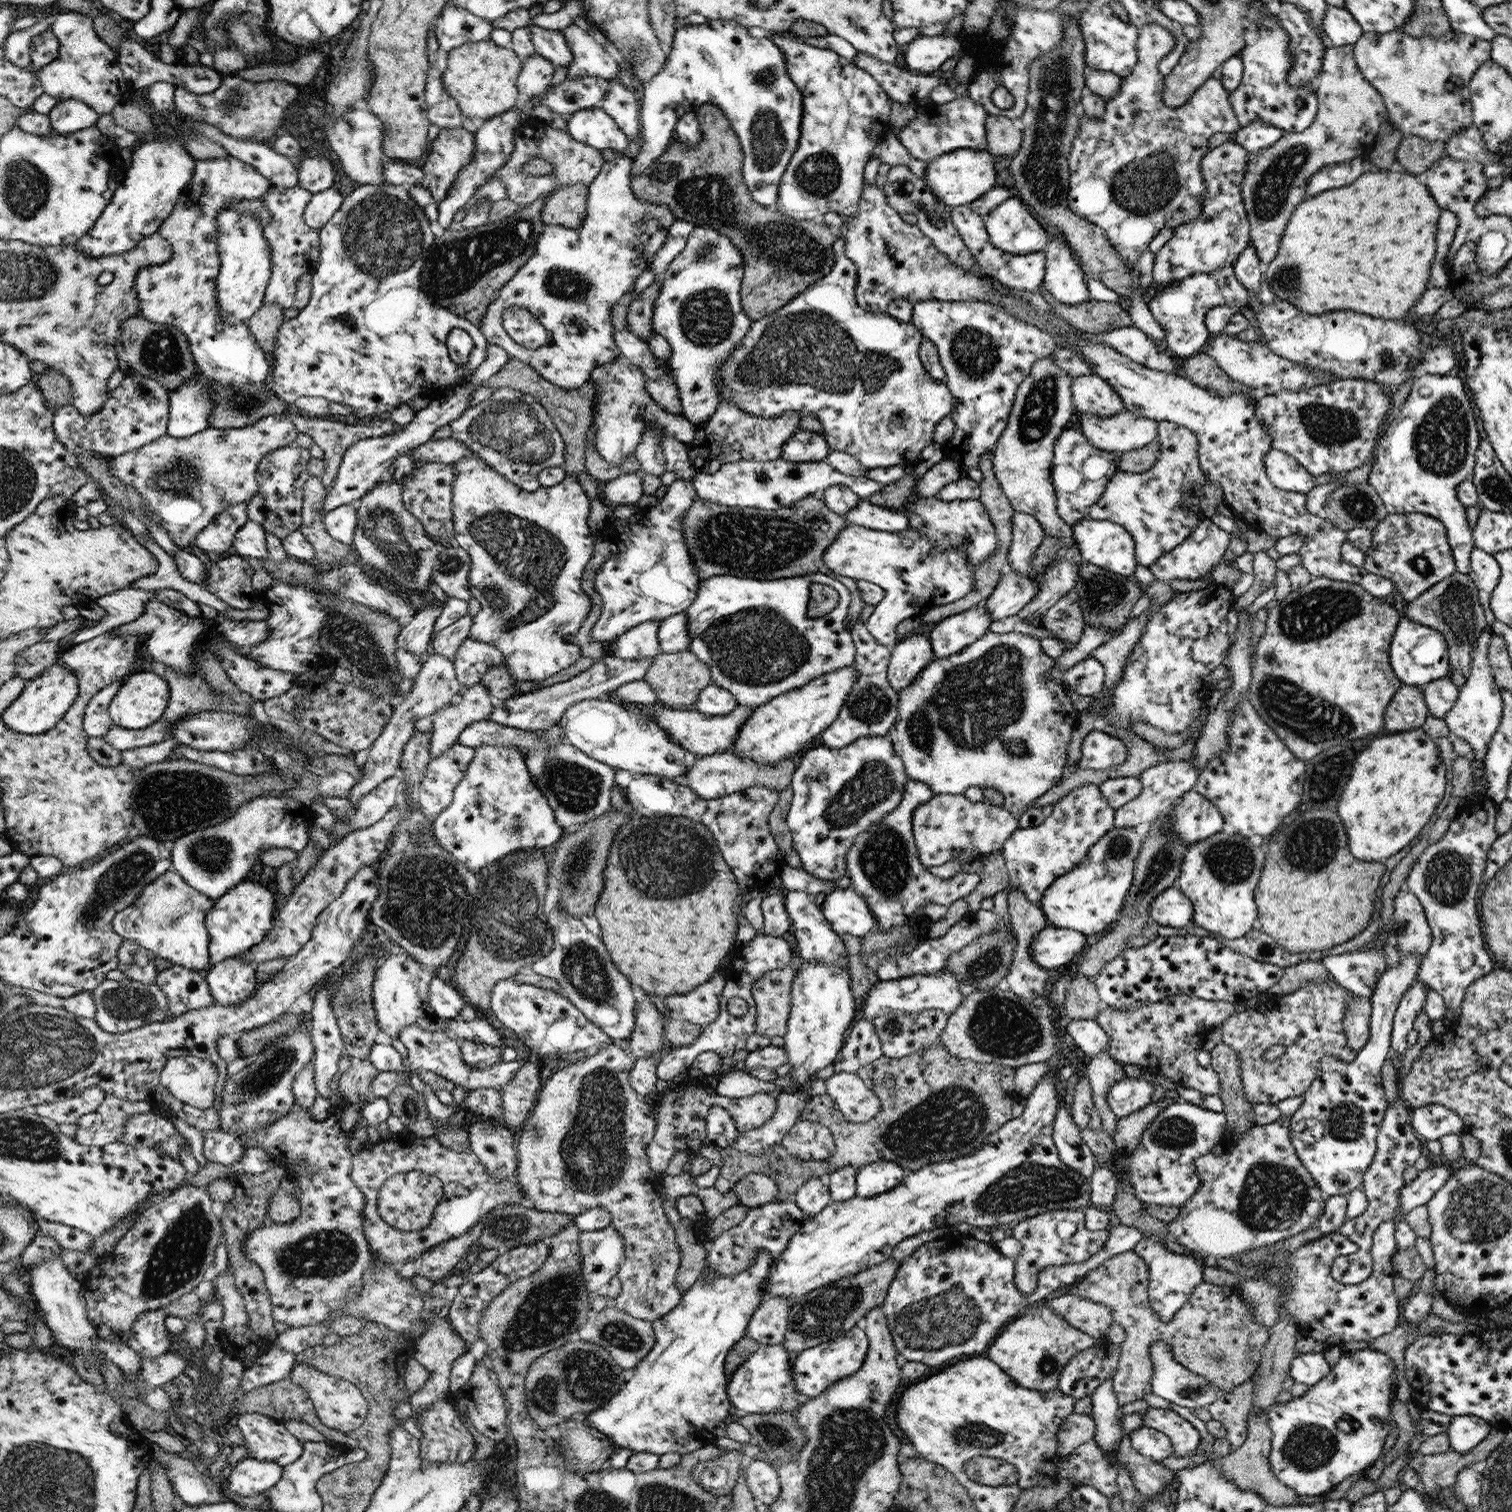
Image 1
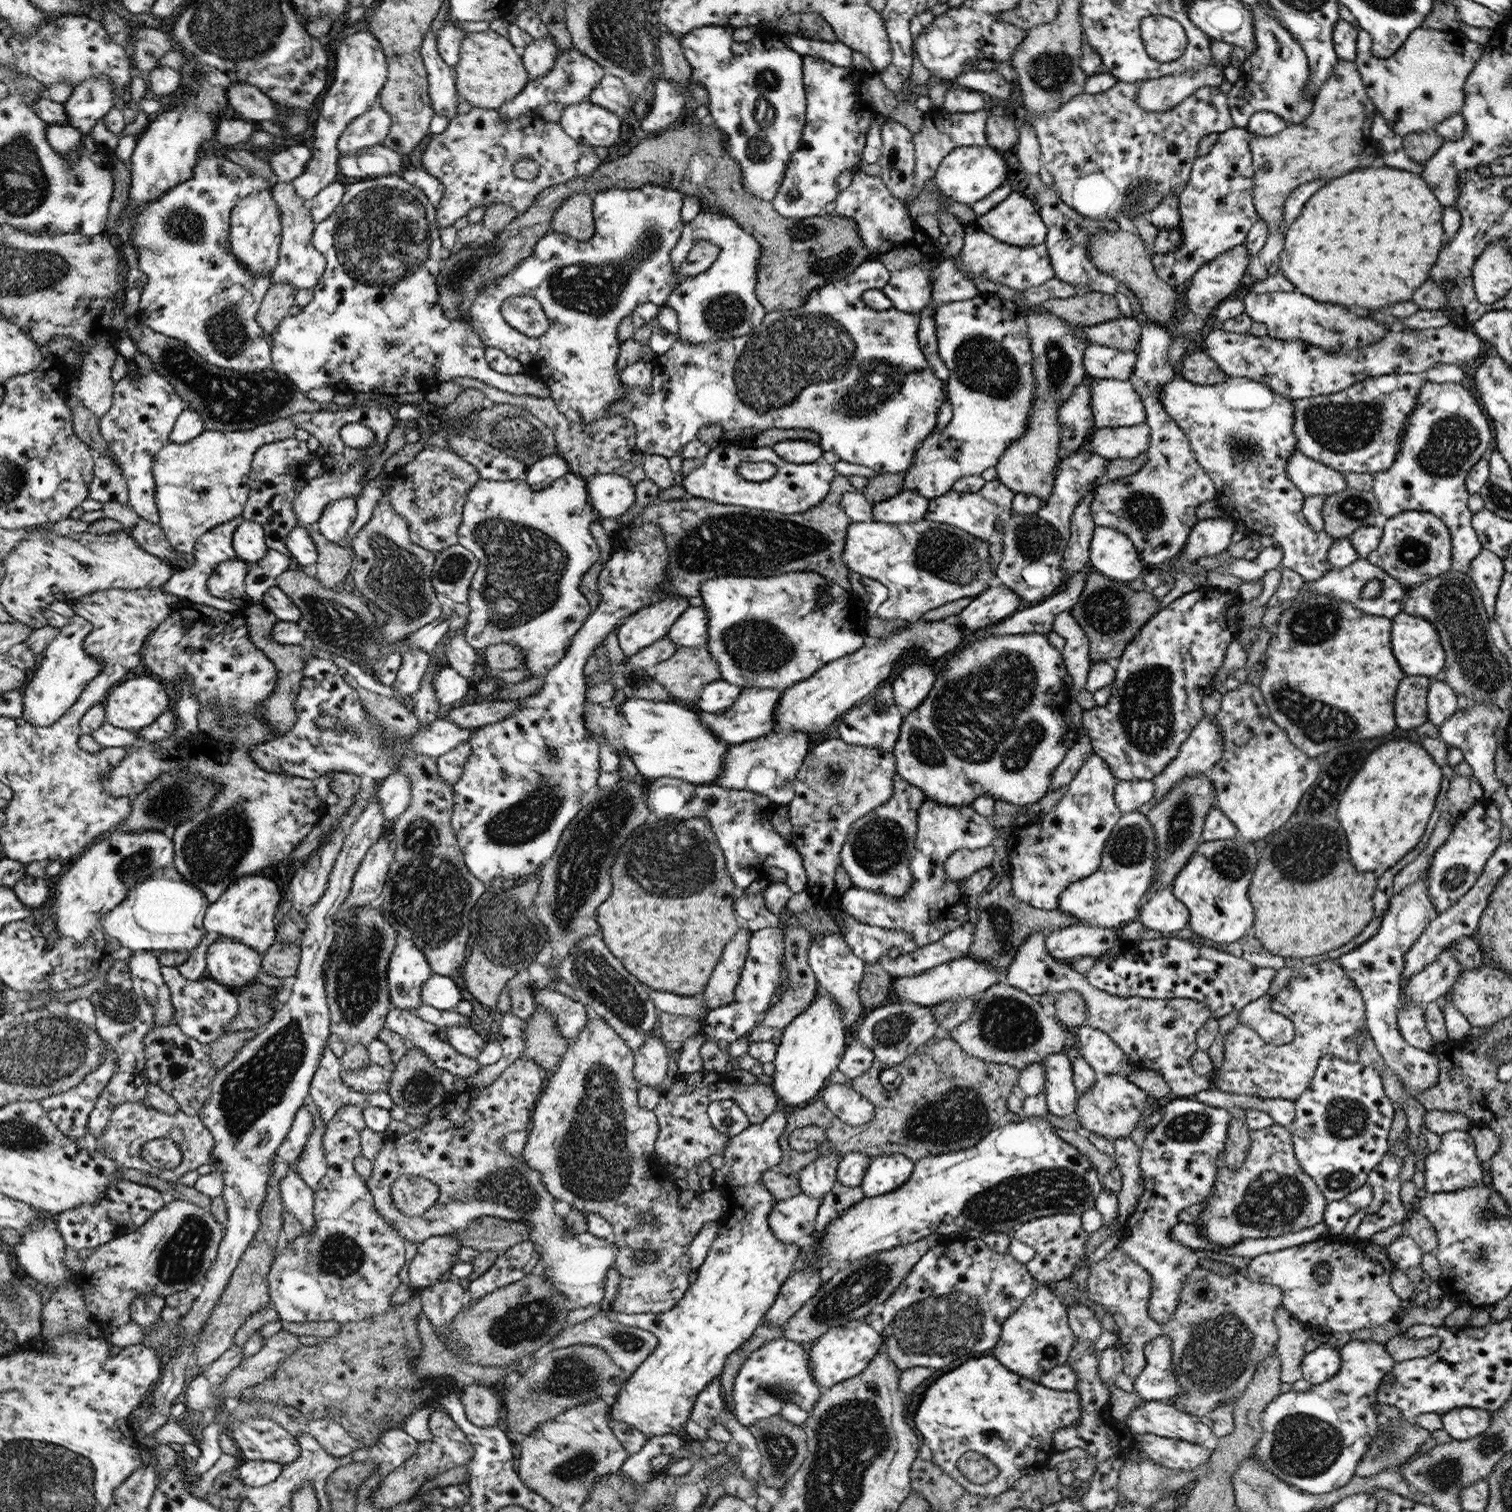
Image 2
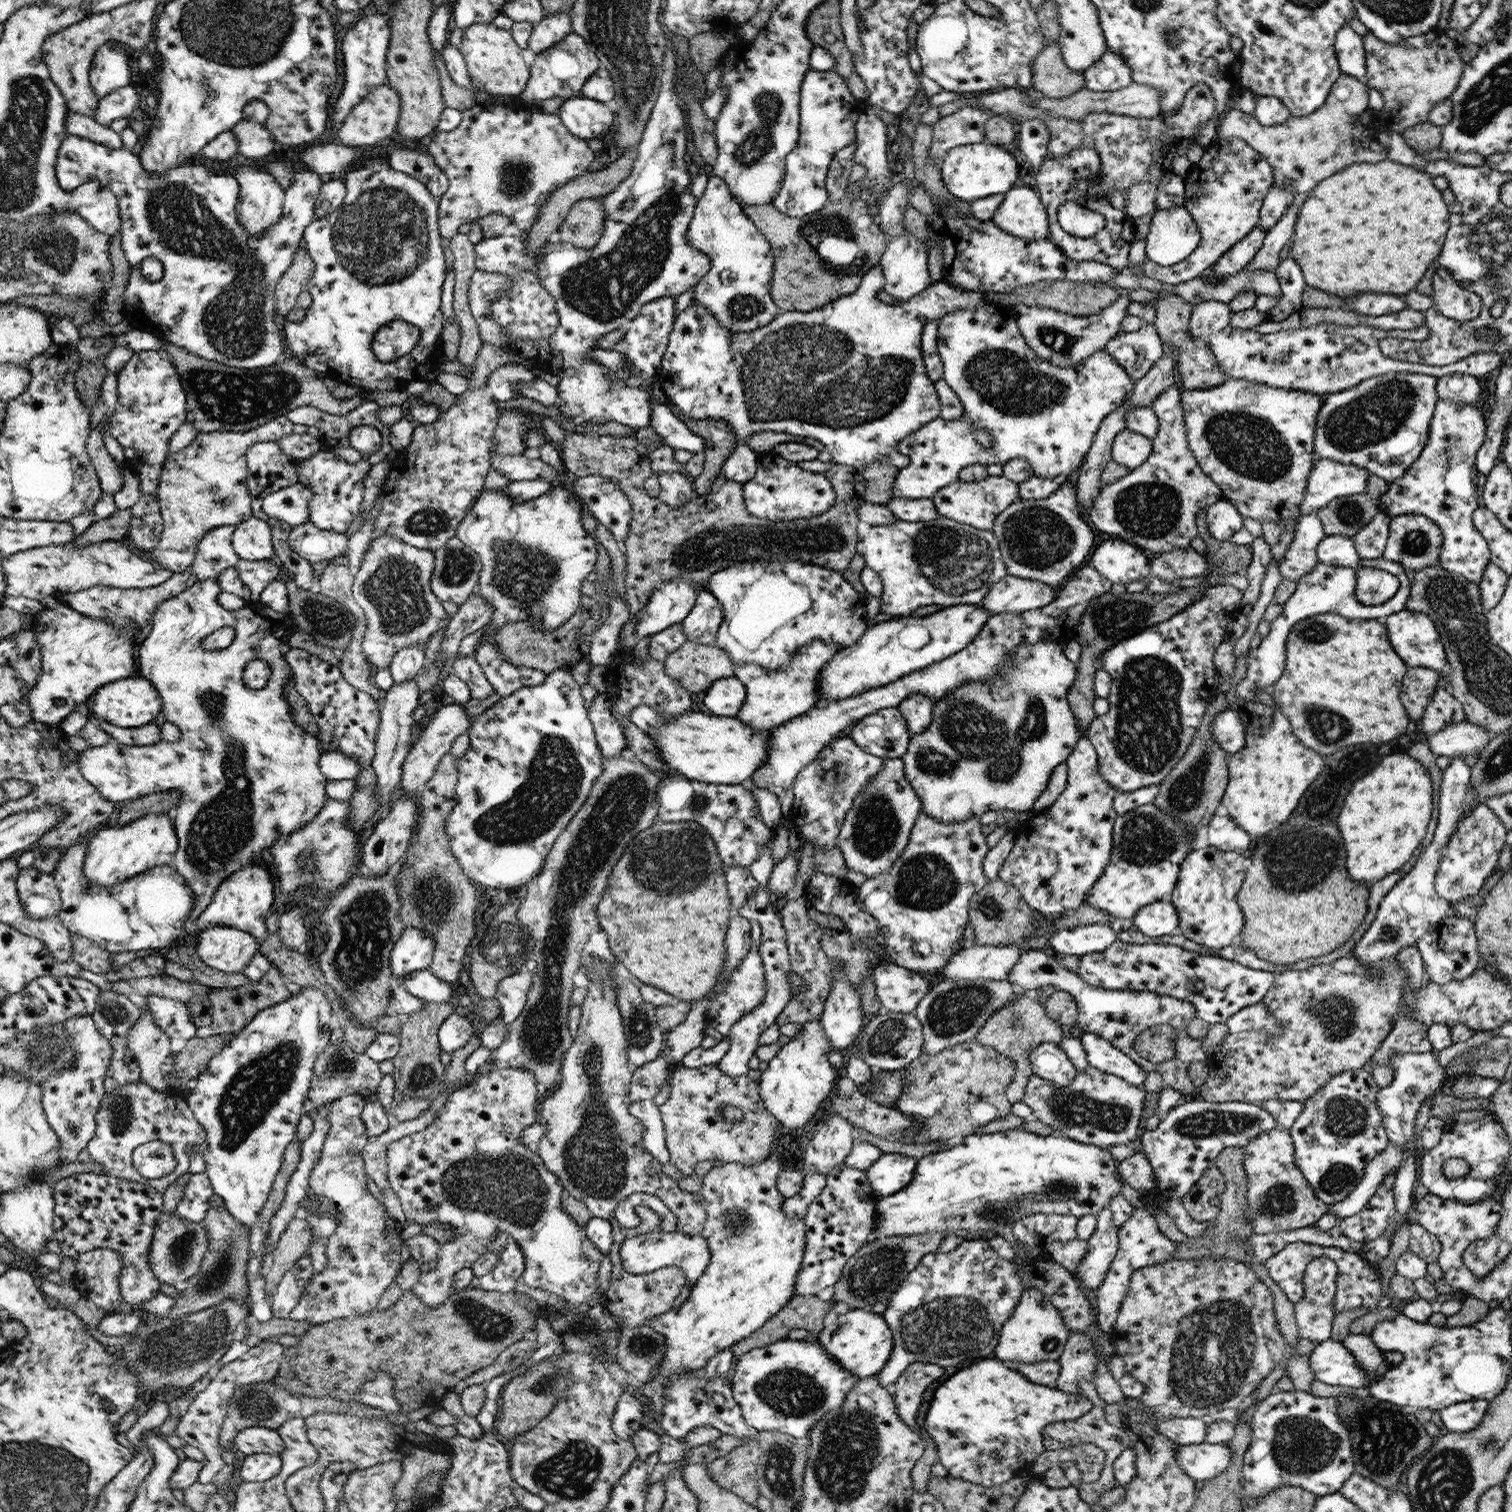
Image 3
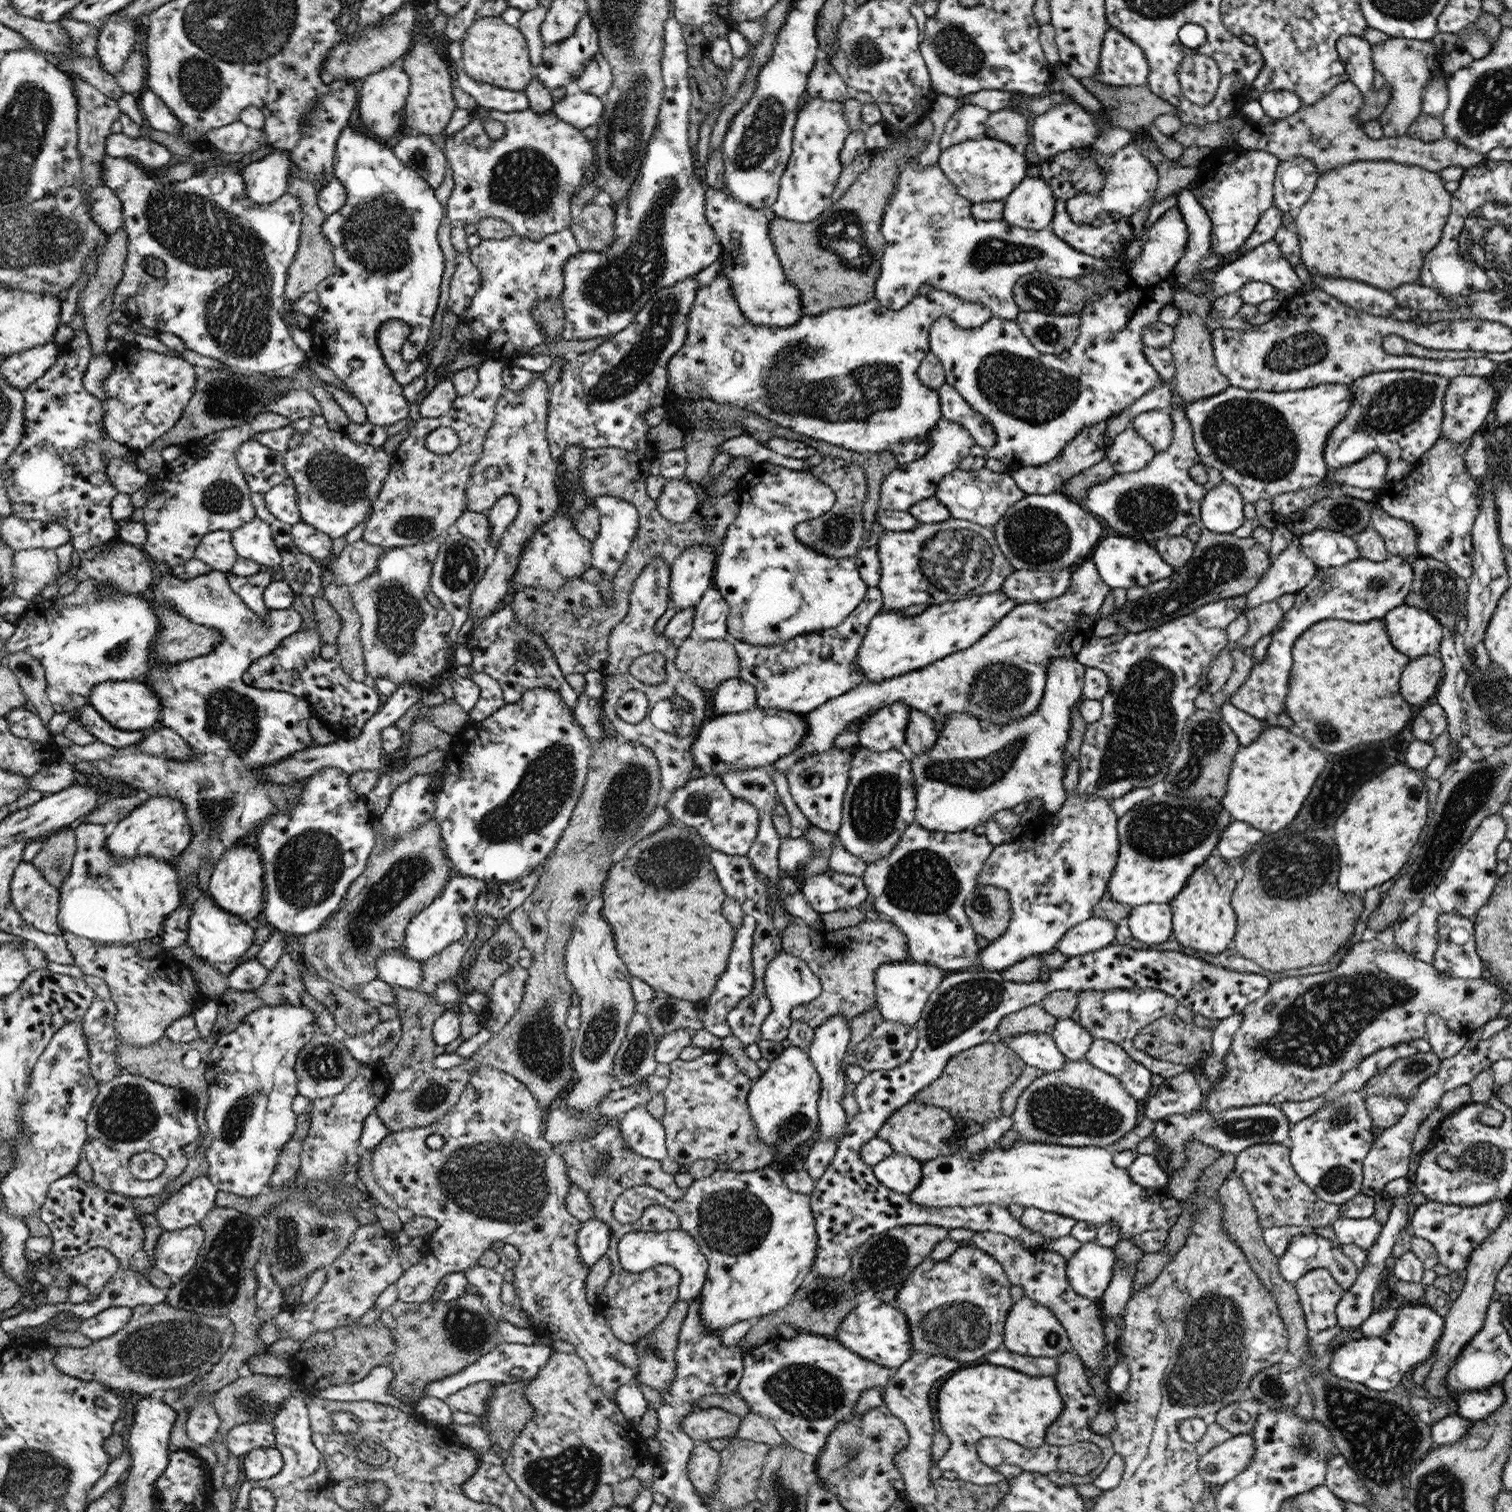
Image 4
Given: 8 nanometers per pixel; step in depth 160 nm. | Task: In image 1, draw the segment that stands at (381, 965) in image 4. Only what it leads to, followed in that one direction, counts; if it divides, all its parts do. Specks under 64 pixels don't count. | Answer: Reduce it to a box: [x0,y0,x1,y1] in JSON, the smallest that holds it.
[429,976,469,1019]

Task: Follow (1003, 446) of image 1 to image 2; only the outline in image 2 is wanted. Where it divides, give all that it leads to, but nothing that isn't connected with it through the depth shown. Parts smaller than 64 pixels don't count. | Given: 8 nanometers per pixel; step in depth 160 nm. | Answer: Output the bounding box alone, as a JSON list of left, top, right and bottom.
[980,309,1090,504]

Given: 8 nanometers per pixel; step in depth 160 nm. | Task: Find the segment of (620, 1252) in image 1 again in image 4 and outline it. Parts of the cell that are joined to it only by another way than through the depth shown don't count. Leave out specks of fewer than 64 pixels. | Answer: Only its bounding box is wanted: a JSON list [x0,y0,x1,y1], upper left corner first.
[372,1063,639,1404]

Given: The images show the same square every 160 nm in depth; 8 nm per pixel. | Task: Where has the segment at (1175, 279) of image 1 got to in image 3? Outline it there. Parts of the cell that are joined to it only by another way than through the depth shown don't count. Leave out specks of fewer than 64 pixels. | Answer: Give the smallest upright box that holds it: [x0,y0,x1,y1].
[1141,138,1273,285]

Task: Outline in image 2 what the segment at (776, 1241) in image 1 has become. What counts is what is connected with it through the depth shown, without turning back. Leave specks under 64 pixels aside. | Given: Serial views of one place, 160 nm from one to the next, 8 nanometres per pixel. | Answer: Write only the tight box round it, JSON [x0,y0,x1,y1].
[769,1192,821,1244]

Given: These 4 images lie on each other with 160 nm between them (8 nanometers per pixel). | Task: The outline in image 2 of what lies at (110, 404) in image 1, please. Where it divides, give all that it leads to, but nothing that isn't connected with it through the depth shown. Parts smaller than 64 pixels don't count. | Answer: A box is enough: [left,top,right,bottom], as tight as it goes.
[99,353,186,523]

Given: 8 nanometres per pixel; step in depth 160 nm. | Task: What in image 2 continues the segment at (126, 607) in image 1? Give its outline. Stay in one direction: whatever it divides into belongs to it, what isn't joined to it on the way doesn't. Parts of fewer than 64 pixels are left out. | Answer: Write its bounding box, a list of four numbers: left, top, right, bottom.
[162,516,243,612]

